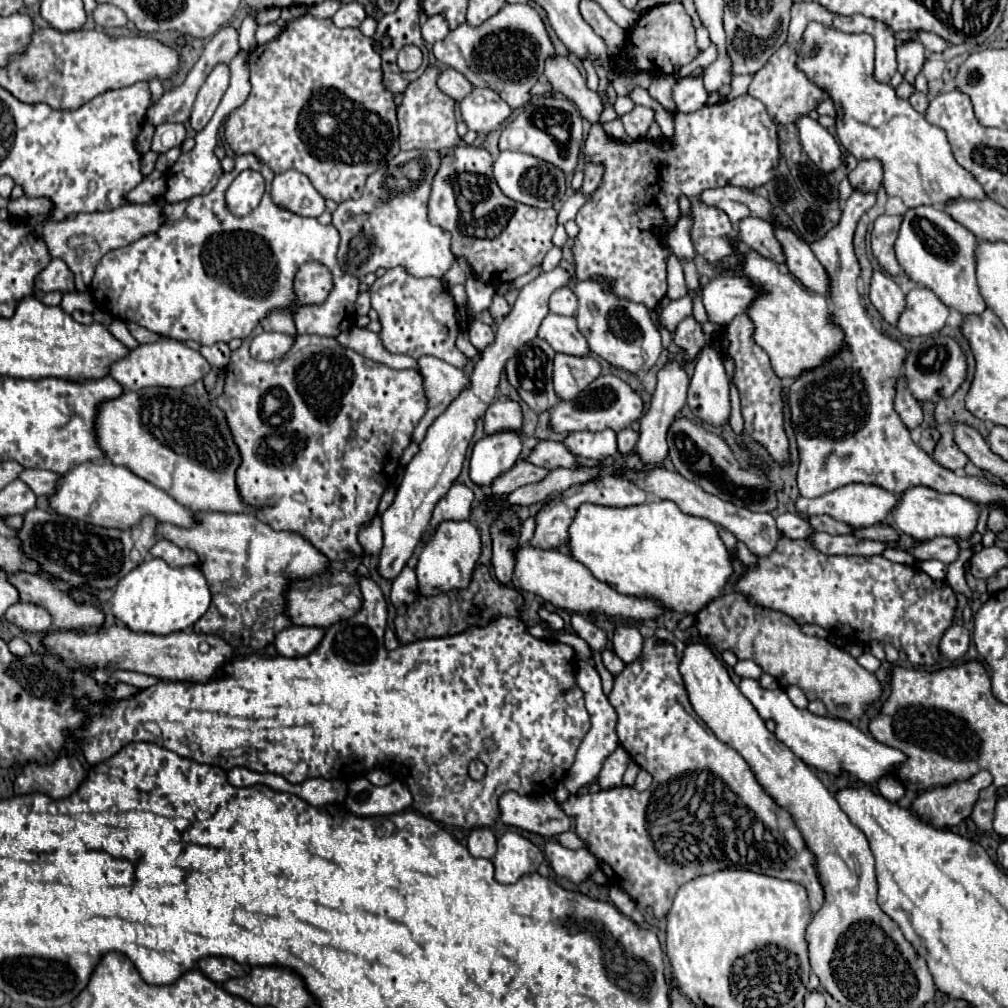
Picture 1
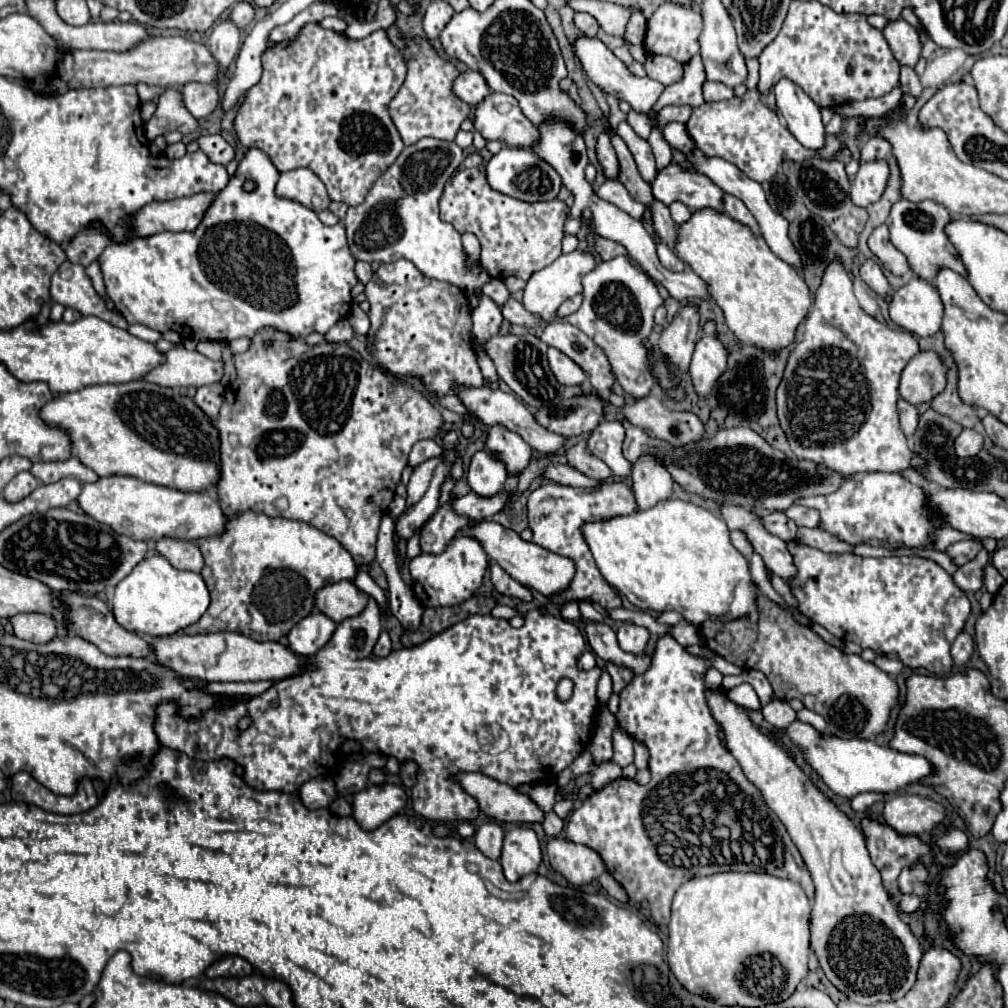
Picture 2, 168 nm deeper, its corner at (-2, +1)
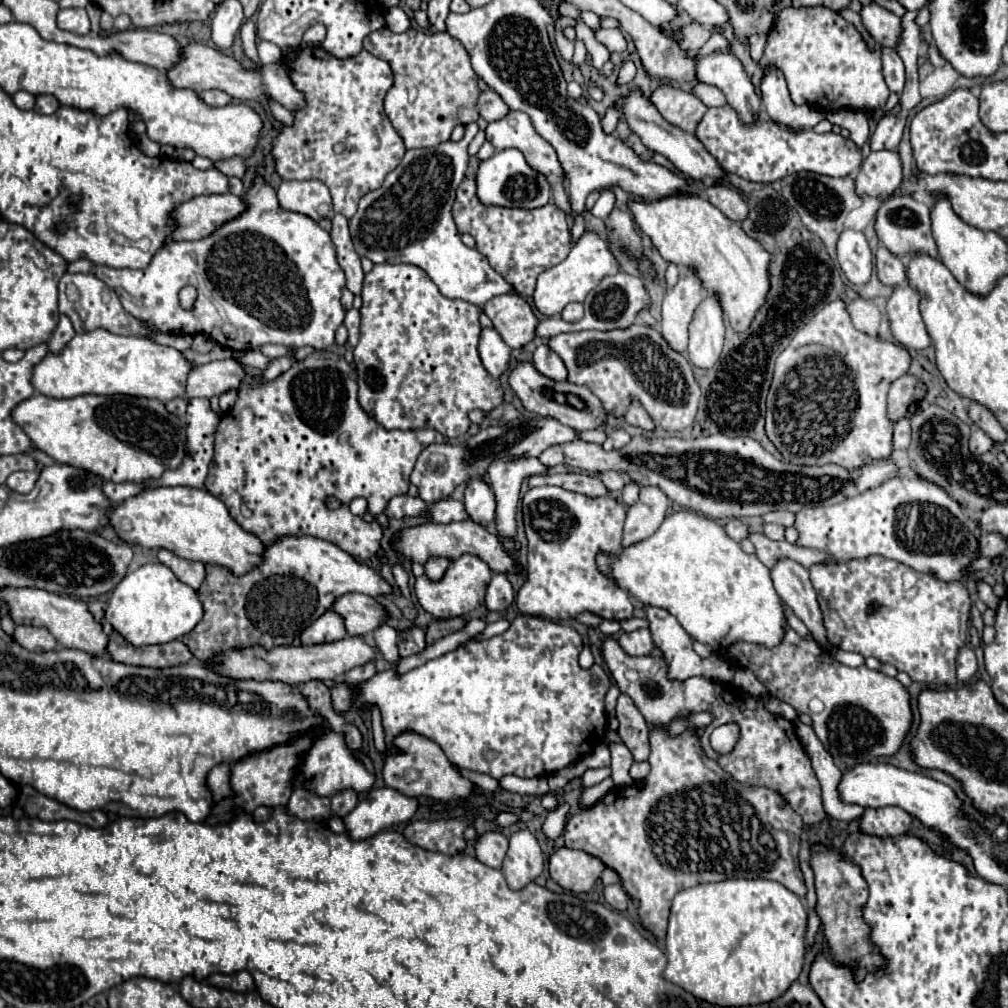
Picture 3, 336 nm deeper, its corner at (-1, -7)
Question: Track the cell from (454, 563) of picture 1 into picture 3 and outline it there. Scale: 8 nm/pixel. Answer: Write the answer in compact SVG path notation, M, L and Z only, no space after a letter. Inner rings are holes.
M463 554L461 558L455 558L449 564L449 568L447 568L447 572L443 574L441 580L433 582L425 574L419 576L415 580L415 596L417 596L417 602L421 604L421 608L435 618L463 616L467 612L475 610L479 604L483 604L485 590L487 590L487 584L491 580L491 574L493 572L489 570L489 566L481 558L477 558L473 554Z

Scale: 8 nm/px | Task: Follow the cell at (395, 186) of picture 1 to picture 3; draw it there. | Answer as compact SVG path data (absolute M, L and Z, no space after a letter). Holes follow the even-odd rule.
M443 142L433 148L415 148L407 150L399 166L387 174L383 186L379 190L373 190L365 194L359 202L357 214L349 220L349 232L355 246L355 252L363 258L369 258L375 264L413 264L427 272L427 276L437 284L439 292L447 298L461 298L465 302L471 302L475 306L483 306L489 298L507 294L511 290L511 284L507 284L501 274L497 274L487 258L479 254L477 250L467 248L461 242L461 234L455 228L455 222L451 218L451 204L455 198L455 188L461 184L465 170L467 170L467 142Z

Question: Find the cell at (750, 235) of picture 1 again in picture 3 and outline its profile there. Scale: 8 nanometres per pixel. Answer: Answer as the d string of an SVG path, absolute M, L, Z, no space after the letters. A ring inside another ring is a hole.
M721 184L721 186L705 188L705 196L715 208L719 208L733 222L743 222L749 216L749 206L739 196L739 192L731 186Z

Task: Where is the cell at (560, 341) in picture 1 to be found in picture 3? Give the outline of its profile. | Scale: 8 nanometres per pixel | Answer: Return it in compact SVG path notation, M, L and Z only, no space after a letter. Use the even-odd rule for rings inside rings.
M633 324L629 330L611 330L611 332L597 332L597 330L583 330L583 332L573 332L573 334L557 334L549 338L547 346L559 354L559 358L565 362L569 370L569 382L577 386L587 386L599 400L603 402L607 414L623 416L629 402L637 398L643 408L649 412L655 424L663 426L665 430L677 432L693 424L695 414L697 414L697 404L699 404L699 386L693 376L693 366L689 364L685 354L677 354L667 346L667 342L661 338L659 330L643 326L643 324Z

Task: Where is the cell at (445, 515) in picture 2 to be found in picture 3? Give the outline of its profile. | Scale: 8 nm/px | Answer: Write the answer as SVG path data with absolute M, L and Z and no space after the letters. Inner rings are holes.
M431 556L427 562L425 562L425 574L431 578L431 580L439 580L447 566L449 566L449 558L443 558L443 556Z

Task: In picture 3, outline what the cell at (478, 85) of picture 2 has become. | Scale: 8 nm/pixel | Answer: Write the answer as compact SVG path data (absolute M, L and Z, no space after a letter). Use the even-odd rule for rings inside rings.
M483 90L477 98L477 112L487 120L493 122L497 118L503 118L509 112L509 106L501 100L501 96L493 90Z

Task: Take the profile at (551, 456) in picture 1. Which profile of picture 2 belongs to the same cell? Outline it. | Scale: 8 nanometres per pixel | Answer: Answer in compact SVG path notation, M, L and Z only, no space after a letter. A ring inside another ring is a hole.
M580 440L578 444L570 446L568 452L566 452L566 460L570 466L574 466L576 470L580 470L582 474L590 476L590 478L596 478L600 482L604 480L610 480L612 478L612 470L596 456L592 456L586 448L586 442Z

